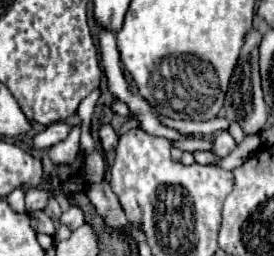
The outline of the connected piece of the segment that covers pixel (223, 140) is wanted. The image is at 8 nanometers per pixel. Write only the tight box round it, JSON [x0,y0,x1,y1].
[214,130,236,156]

